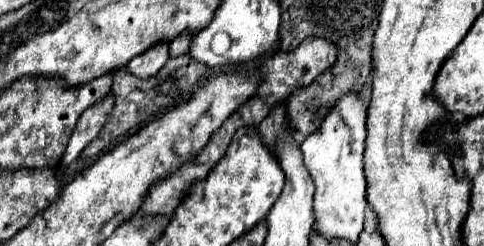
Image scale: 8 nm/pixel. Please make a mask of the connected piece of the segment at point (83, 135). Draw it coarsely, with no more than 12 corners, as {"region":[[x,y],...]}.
{"region":[[109,95],[87,109],[69,139],[63,161],[77,155],[97,137],[113,107]]}

